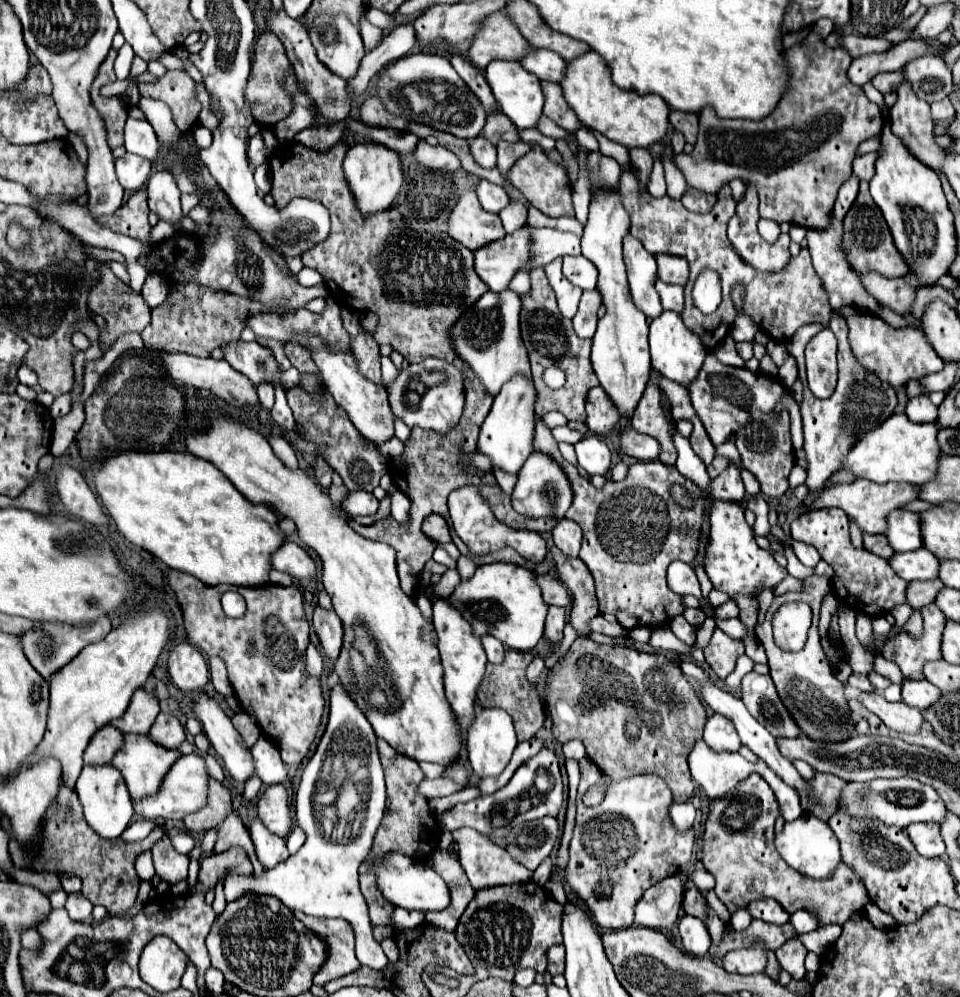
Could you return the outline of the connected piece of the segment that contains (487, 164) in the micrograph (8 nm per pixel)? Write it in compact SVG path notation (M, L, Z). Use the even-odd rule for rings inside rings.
M475 137L475 139L469 143L469 147L471 147L471 155L473 155L473 159L475 159L475 163L477 163L479 167L483 167L483 169L493 169L493 167L495 167L497 149L495 149L489 141L485 141L485 139L481 139L481 137Z

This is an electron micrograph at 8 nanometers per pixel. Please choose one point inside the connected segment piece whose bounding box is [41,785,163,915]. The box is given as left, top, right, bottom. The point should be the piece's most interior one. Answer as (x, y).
(105, 866)

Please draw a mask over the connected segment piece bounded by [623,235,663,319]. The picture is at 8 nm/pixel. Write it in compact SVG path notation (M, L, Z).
M627 235L623 239L623 261L627 267L629 289L635 307L639 307L651 319L657 317L663 311L663 307L655 291L655 281L657 281L655 257L647 253L635 237Z

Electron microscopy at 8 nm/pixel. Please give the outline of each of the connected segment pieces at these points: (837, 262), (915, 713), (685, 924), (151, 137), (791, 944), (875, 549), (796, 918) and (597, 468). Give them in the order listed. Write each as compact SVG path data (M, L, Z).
M831 217L831 227L825 229L825 231L815 231L815 229L809 229L807 231L807 241L809 241L809 251L811 251L811 257L813 257L813 267L823 283L823 289L829 297L829 305L831 309L837 309L837 307L851 307L851 309L859 309L859 311L869 311L869 313L877 313L879 309L879 303L863 289L859 277L855 277L855 273L847 267L845 259L843 259L843 253L839 251L839 237L843 235L843 227L841 223Z
M859 693L857 699L863 707L873 711L893 731L917 733L923 723L921 711L915 707L909 707L903 701L889 703L883 695L877 695L877 693Z
M683 915L679 919L679 935L683 941L683 947L693 957L705 957L711 945L711 937L707 933L707 927L701 919Z
M129 117L127 151L133 155L139 155L139 157L145 157L145 159L155 159L159 155L159 141L147 121Z
M787 941L787 943L783 943L775 951L775 955L777 955L777 961L781 963L781 967L787 973L791 973L793 979L799 981L799 979L805 977L805 965L803 965L803 961L805 961L807 949L799 941Z
M863 535L863 545L865 545L865 549L867 551L871 551L871 553L875 553L875 555L879 555L879 557L883 557L883 559L889 559L895 551L887 545L887 539L885 539L885 535Z
M797 911L791 915L791 925L797 933L809 933L817 929L817 917L811 915L809 911Z
M587 435L579 443L575 443L575 453L579 467L589 475L605 475L611 467L611 451L605 441L595 435Z

